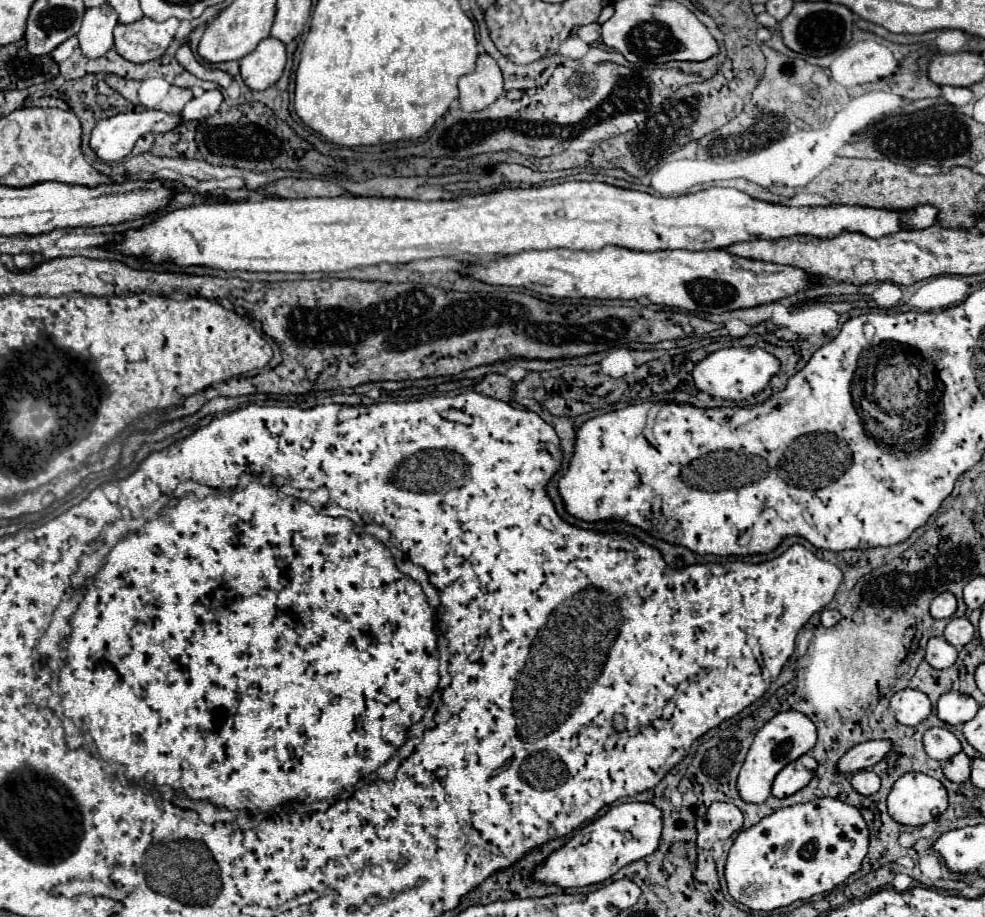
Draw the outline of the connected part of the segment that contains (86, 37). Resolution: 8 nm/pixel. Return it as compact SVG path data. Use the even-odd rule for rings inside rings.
M108 3L86 9L82 27L78 31L82 53L86 57L96 59L96 57L102 57L108 49L112 49L112 45L114 45L112 29L116 25L118 25L118 15Z

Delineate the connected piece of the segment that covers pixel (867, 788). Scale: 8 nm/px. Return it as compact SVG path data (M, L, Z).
M858 771L852 775L852 787L862 795L872 795L880 789L880 777L872 771Z

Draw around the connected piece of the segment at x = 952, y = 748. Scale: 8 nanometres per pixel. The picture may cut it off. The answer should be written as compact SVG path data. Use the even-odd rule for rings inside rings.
M944 727L928 729L924 733L924 747L926 747L926 753L938 761L948 761L950 757L962 751L960 741Z

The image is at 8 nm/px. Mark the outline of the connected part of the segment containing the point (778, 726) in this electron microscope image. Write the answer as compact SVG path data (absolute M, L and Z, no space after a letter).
M784 711L774 715L754 737L746 761L738 775L738 793L746 803L762 803L770 797L770 787L780 769L808 753L816 745L816 725L800 711Z

